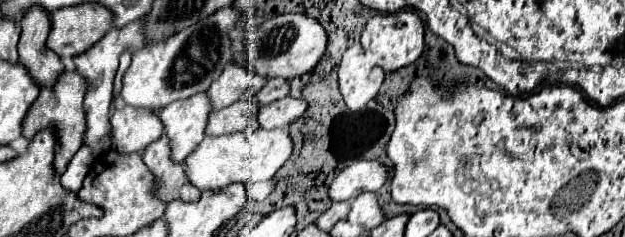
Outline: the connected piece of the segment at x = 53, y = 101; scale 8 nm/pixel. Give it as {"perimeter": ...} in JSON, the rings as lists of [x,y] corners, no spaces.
{"perimeter":[[[65,71],[57,85],[53,89],[43,87],[39,93],[39,99],[35,99],[35,103],[29,107],[25,119],[23,119],[23,137],[27,141],[33,139],[35,133],[39,131],[53,131],[57,145],[55,145],[55,159],[53,159],[53,169],[55,175],[63,175],[69,161],[73,159],[73,155],[79,151],[81,147],[81,139],[83,139],[83,91],[87,91],[87,87],[83,87],[83,79],[79,79],[79,75],[75,75],[75,71]]]}

